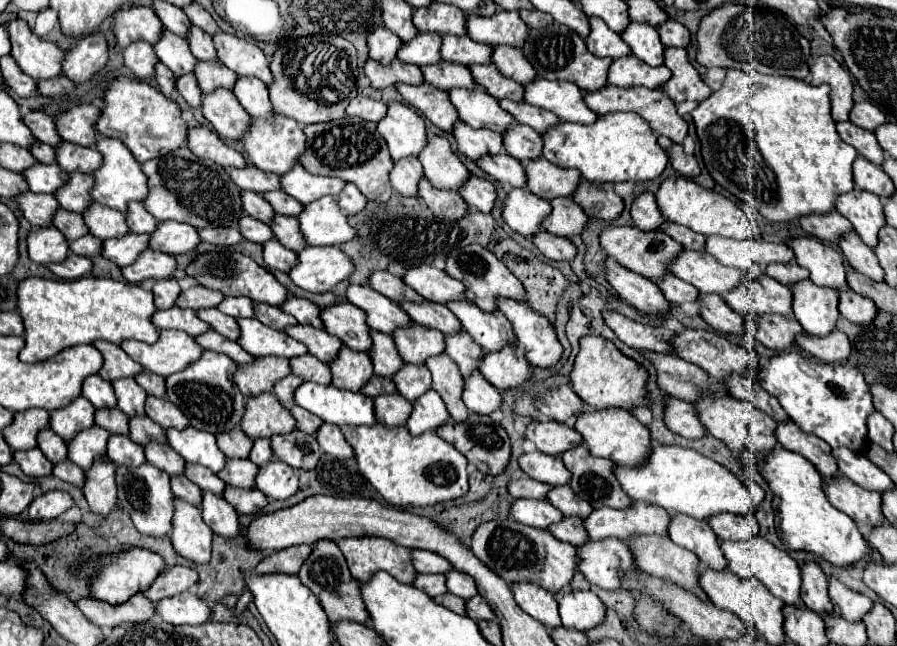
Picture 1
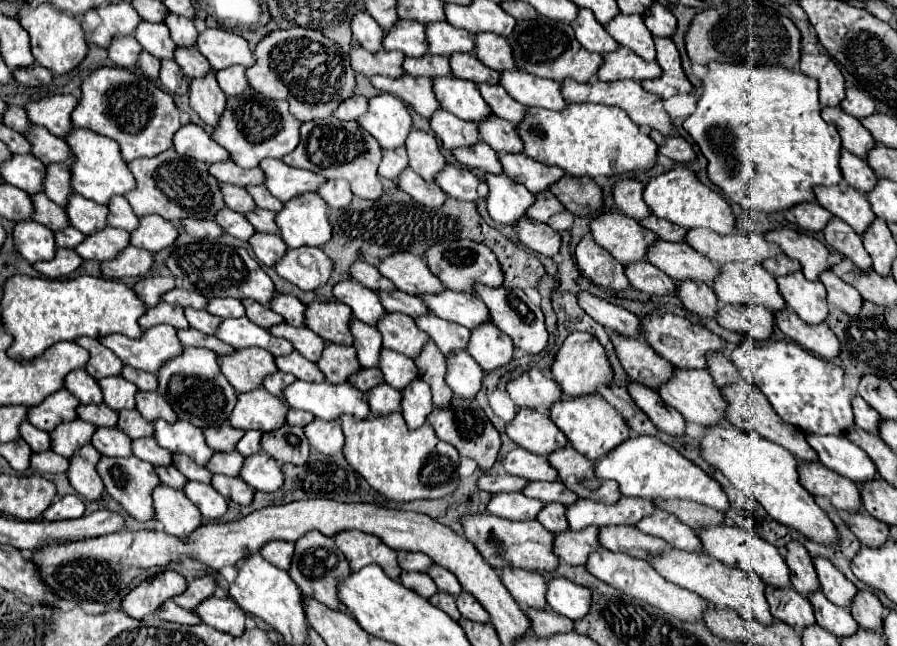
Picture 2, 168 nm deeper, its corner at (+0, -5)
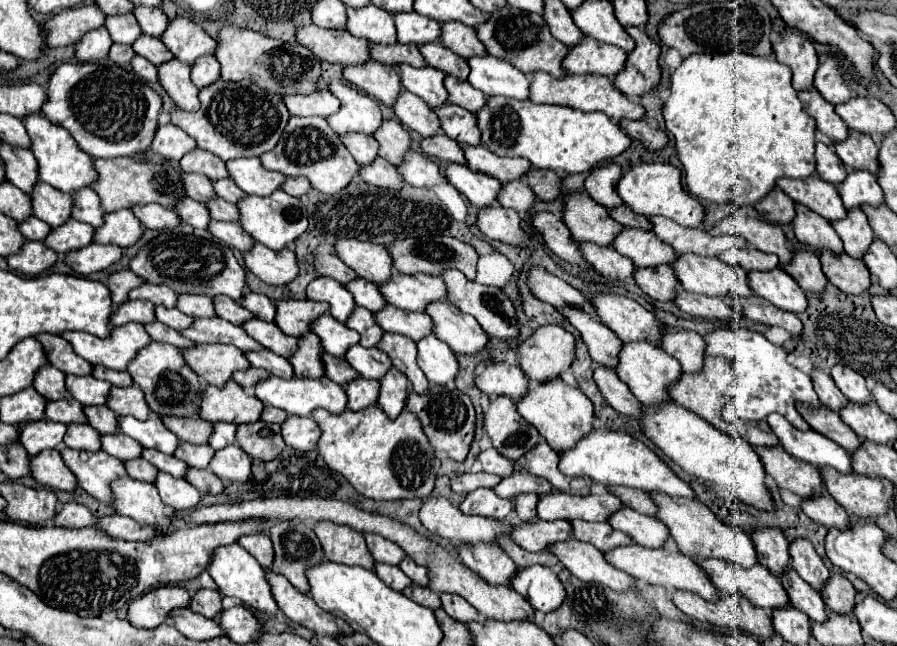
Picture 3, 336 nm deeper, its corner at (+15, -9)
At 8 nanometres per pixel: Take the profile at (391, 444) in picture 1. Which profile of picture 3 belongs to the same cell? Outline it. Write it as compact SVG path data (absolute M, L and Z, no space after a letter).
M372 404L358 412L346 408L342 414L330 414L324 408L316 408L312 418L322 430L318 454L328 468L342 474L362 496L374 500L428 498L434 490L440 460L434 456L434 450L412 412L404 410L392 420L378 404Z

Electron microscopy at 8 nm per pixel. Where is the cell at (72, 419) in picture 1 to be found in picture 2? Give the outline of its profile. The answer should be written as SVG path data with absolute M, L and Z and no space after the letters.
M61 388L59 392L51 394L43 404L29 408L29 422L39 430L53 432L57 424L73 422L79 418L75 412L77 406L79 406L79 400L75 400L71 392Z

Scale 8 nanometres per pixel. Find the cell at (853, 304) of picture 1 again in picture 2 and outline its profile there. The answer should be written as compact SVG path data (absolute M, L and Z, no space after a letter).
M823 272L819 276L819 280L827 288L827 300L831 306L835 306L847 314L855 314L855 312L859 312L859 308L863 308L861 294L853 286L839 280L833 272Z

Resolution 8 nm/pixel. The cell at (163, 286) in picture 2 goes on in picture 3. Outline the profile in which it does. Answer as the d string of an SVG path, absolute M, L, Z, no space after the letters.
M124 270L124 272L112 272L108 276L108 288L110 288L110 298L114 306L120 306L122 302L128 300L128 292L132 288L136 288L142 280L132 272L132 270Z

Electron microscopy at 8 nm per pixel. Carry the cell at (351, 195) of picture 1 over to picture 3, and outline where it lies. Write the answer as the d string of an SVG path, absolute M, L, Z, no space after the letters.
M288 176L284 180L284 184L282 184L282 190L286 194L290 194L290 196L296 196L296 198L300 198L302 194L308 194L310 188L312 188L310 182L306 178L302 178L302 176L300 178L298 176Z

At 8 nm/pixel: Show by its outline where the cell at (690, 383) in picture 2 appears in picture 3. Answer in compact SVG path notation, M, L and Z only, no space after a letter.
M642 340L642 342L622 344L622 348L618 352L616 374L644 406L656 406L662 402L670 402L666 388L680 378L682 370L680 370L680 364L676 358L668 356L660 346Z

